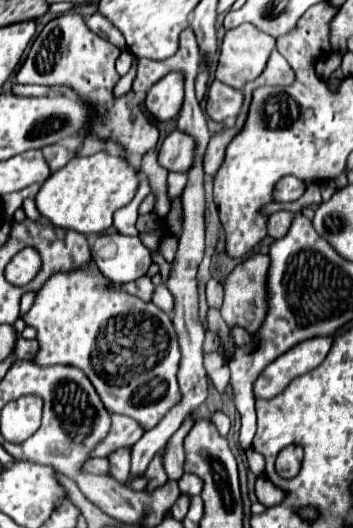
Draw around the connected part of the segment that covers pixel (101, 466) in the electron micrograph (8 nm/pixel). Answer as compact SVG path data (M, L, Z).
M91 458L83 464L83 470L89 474L107 474L109 462L105 458Z

